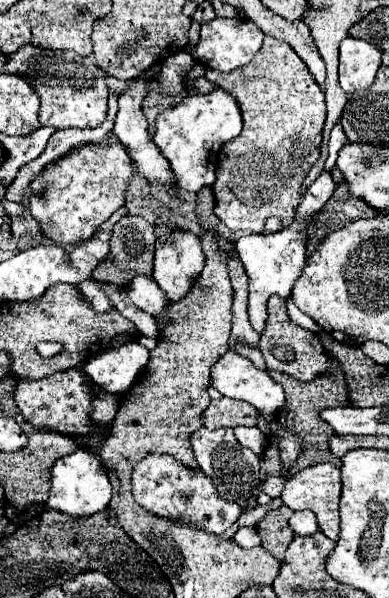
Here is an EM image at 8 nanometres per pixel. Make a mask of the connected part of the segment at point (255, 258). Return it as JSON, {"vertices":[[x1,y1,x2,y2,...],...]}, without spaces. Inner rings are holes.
{"vertices":[[295,217,285,229,271,233,271,235,245,235,241,237,237,245,239,259,247,271,249,277,249,321,257,333,263,331,263,323,267,320,267,299,277,293,283,299,287,299,293,291,293,285,301,277,305,265,307,265,307,231,315,217]]}

